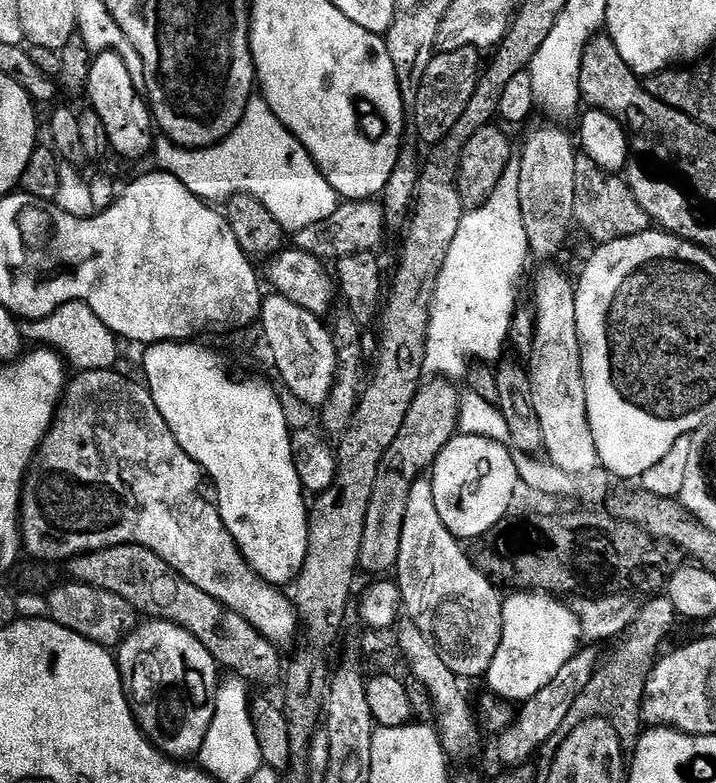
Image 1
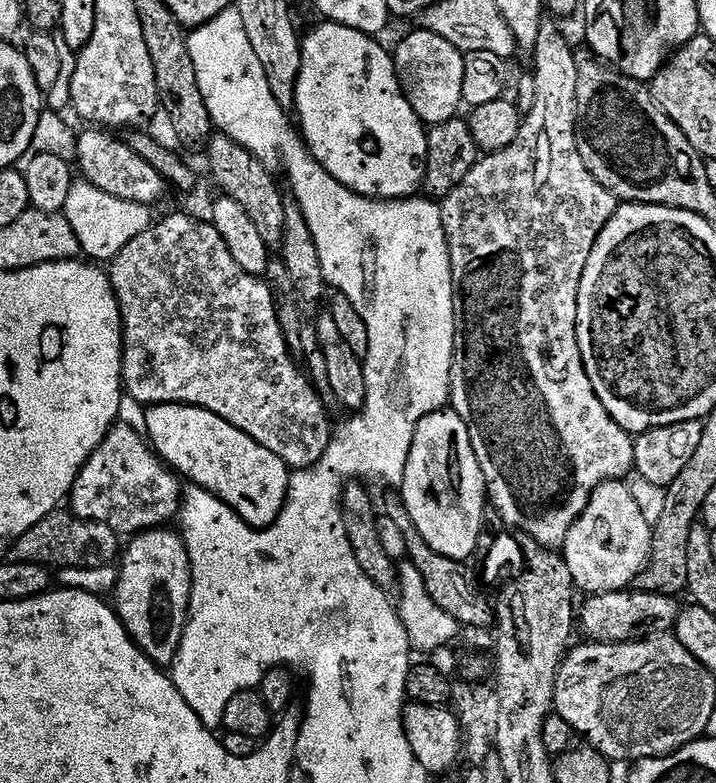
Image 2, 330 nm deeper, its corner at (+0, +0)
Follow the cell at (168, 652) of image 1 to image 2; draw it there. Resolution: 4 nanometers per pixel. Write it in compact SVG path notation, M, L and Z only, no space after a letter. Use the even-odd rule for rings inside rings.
M167 527L153 528L127 541L122 552L124 565L119 565L114 589L114 607L119 623L132 635L132 642L161 669L171 669L182 646L191 602L191 558L179 531Z

